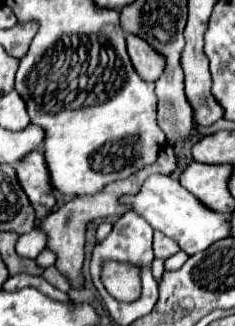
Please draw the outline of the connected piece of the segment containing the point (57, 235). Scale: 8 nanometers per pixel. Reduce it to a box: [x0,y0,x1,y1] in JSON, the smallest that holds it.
[38,145,176,289]

